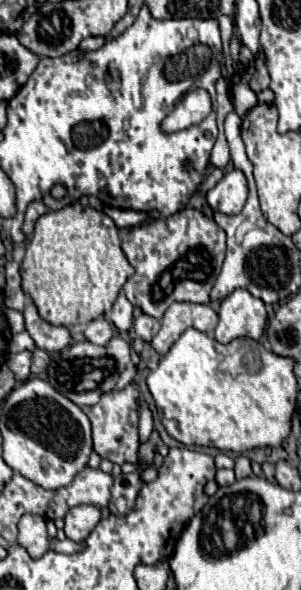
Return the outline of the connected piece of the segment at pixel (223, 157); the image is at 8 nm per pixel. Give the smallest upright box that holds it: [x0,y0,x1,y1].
[208,129,230,169]

